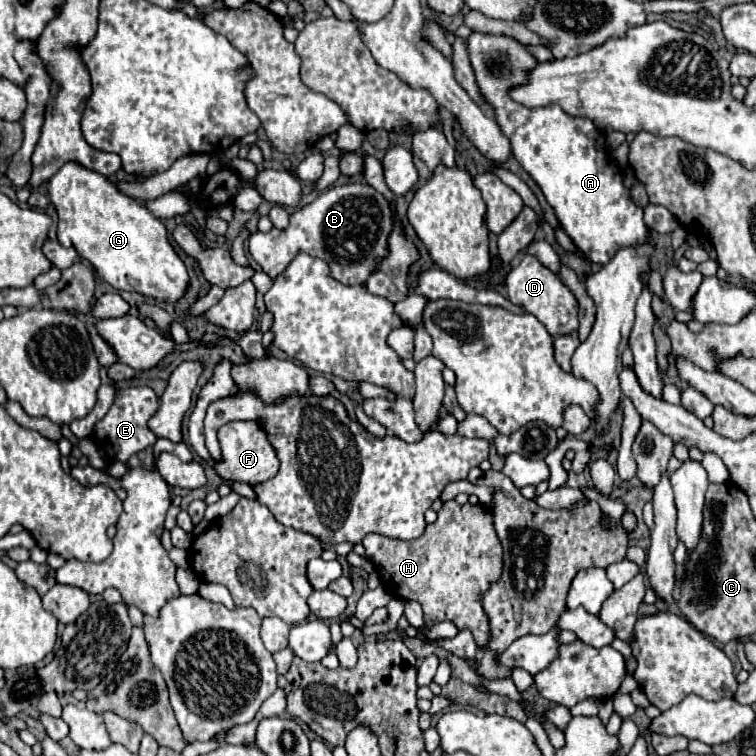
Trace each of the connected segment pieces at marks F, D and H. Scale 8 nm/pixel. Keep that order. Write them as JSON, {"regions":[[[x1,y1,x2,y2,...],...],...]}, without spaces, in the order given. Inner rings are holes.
{"regions":[[[229,422,227,426,221,426,217,432,223,460,215,462,215,472,225,480,239,480,239,482,265,482,277,474,277,454,273,454,273,448,269,446,269,440,265,434,261,434,261,428,253,422]],[[525,254,521,258,521,262,517,264,517,268,513,268,507,274,505,284,507,284,509,300,513,304,523,306,525,312,537,316,537,320,547,326,549,334,571,334,577,330,579,322,577,322,577,300,575,300,575,296,561,282,561,278,557,274,553,274,549,268,545,268,535,256]],[[449,500,443,502,437,520,427,524,421,538,397,540,383,534,367,534,363,546,385,590,393,598,419,602,425,612,425,624,451,620,459,630,469,628,477,646,489,638,489,622,481,606,481,596,497,582,503,566,503,550,497,542,489,508]]]}

